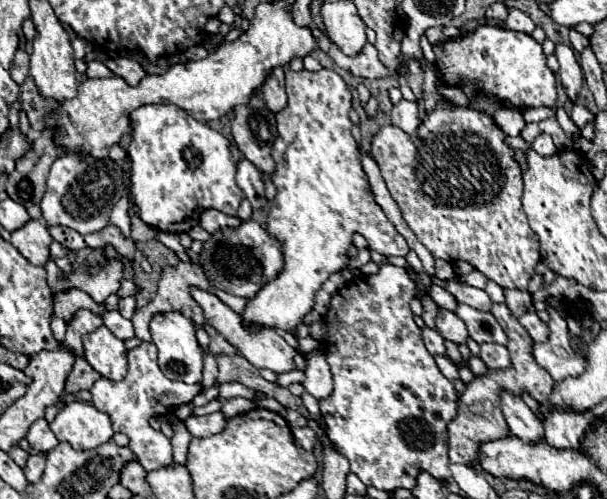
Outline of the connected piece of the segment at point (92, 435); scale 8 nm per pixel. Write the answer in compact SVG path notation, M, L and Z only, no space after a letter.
M77 400L63 406L63 410L51 422L51 430L61 442L69 442L75 450L93 450L93 448L101 446L103 442L109 442L111 436L113 436L109 414L97 410L93 404L77 402Z

